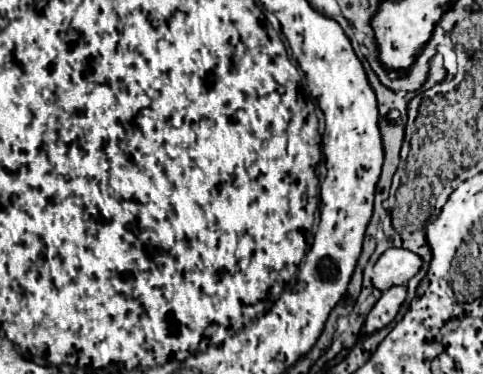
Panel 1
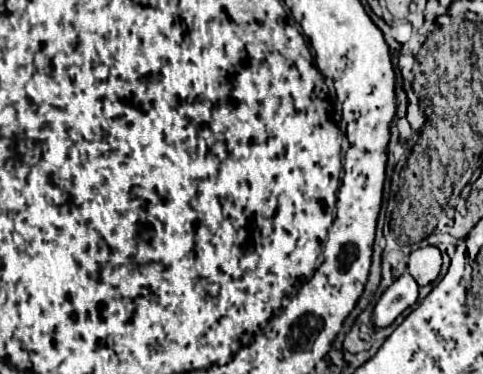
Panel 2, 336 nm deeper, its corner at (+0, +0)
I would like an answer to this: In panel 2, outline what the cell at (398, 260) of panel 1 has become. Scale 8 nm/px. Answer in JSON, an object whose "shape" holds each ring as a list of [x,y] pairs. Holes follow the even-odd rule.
{"shape":[[[422,247],[410,253],[408,257],[408,273],[416,279],[420,287],[430,285],[438,279],[442,269],[442,253],[438,247]]]}

